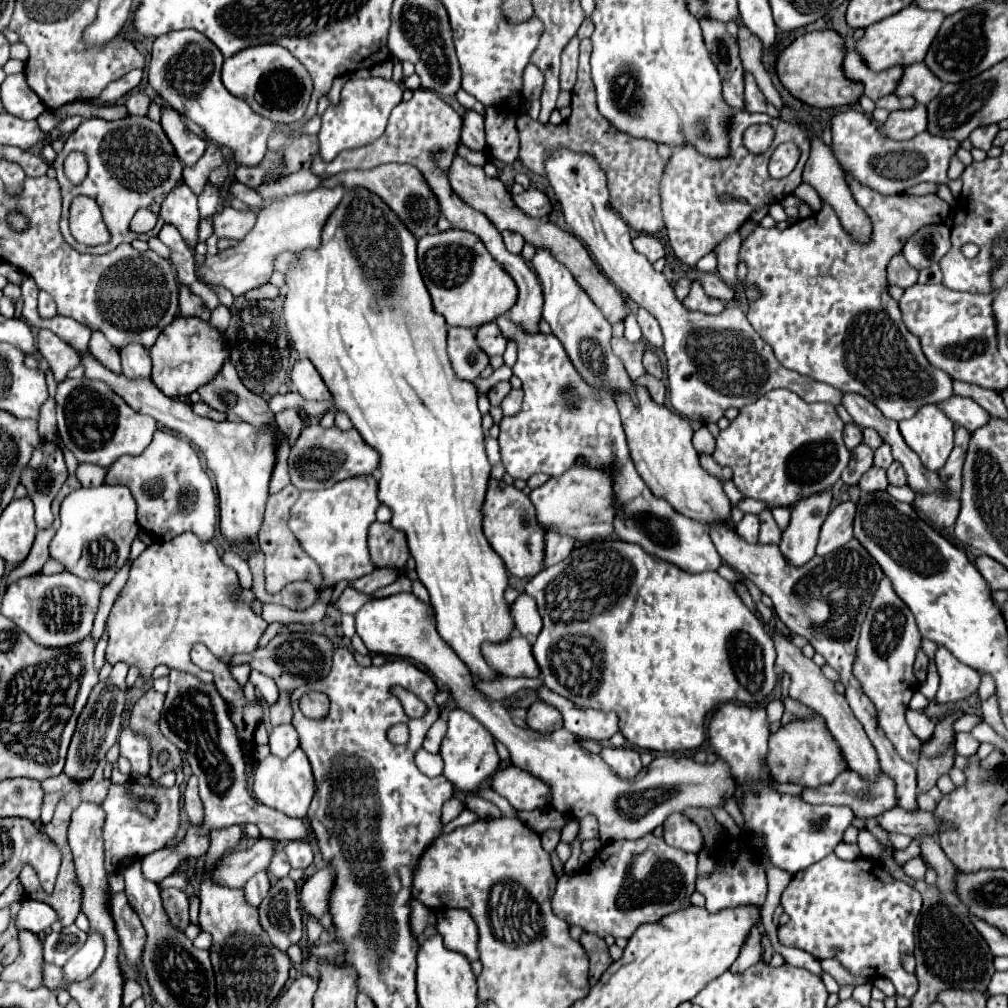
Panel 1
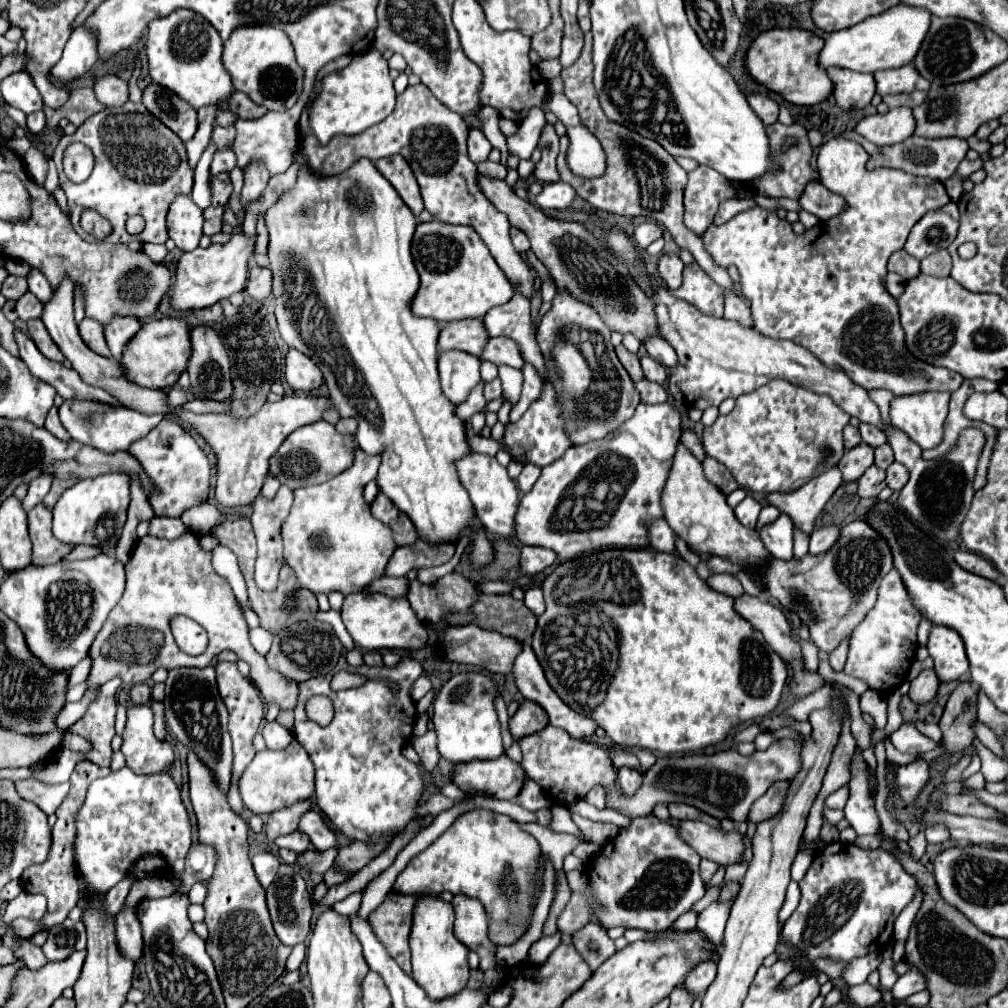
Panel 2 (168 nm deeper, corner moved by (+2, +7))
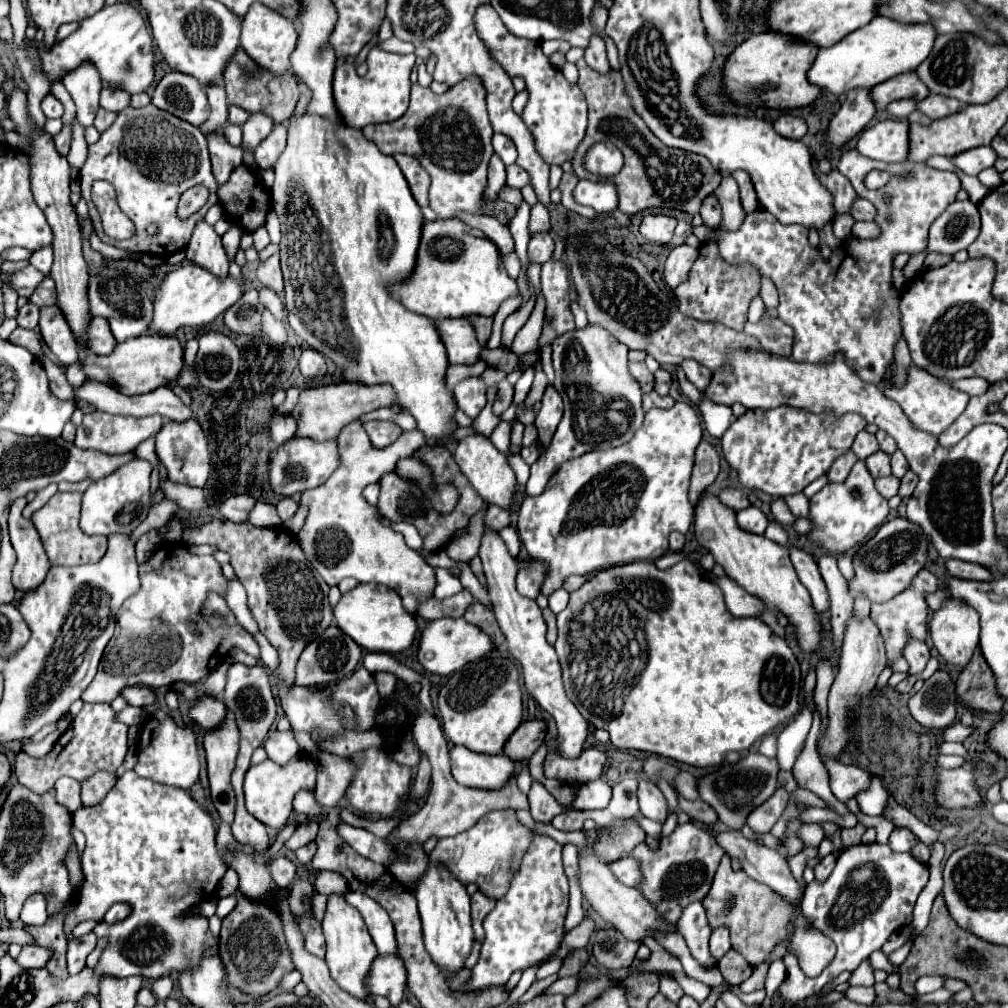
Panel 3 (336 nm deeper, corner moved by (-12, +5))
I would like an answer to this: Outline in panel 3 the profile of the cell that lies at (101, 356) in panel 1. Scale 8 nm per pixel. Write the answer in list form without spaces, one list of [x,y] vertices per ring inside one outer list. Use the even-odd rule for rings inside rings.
[[[94,316],[88,330],[88,348],[94,354],[110,354],[114,346],[116,346],[116,340],[112,338],[108,320],[104,320],[102,316]]]

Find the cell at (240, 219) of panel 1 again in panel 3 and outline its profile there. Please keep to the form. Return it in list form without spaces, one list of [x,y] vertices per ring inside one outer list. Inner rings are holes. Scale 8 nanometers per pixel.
[[[276,126],[268,138],[264,138],[264,142],[256,148],[254,152],[254,160],[256,160],[256,166],[260,170],[268,170],[268,168],[274,168],[280,154],[284,152],[284,146],[286,146],[286,130],[282,126]]]

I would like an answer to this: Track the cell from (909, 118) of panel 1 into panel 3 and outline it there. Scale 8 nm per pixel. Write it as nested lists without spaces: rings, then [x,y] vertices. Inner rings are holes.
[[[884,120],[872,128],[860,132],[858,152],[882,160],[882,162],[904,162],[910,152],[910,124],[898,120]]]

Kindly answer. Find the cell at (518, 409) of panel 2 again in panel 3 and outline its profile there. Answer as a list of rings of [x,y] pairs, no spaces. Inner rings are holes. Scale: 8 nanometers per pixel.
[[[548,386],[542,400],[540,400],[540,410],[536,414],[536,428],[538,428],[538,450],[544,452],[550,444],[552,434],[556,432],[556,426],[562,418],[562,398],[556,392],[554,386]]]

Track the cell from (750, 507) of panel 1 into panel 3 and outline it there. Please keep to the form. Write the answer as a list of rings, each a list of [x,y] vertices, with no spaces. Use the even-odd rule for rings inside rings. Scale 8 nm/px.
[[[848,452],[848,454],[842,454],[842,458],[838,458],[834,464],[832,464],[832,468],[828,470],[828,482],[832,482],[832,484],[840,484],[840,482],[844,482],[846,478],[848,478],[848,474],[852,472],[852,468],[854,468],[854,464],[858,462],[858,456],[854,454],[854,452]]]

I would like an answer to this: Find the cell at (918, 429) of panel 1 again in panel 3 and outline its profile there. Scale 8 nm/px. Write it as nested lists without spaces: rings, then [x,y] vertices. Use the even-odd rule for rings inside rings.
[[[910,366],[910,374],[908,374],[908,382],[904,388],[892,388],[892,378],[888,378],[882,386],[884,394],[898,402],[900,408],[904,410],[904,414],[908,416],[908,420],[918,428],[918,430],[924,430],[928,434],[934,434],[934,436],[940,436],[966,408],[970,396],[960,392],[960,390],[954,390],[948,382],[942,382],[938,380],[936,376],[928,374],[926,370],[920,370],[916,366]]]

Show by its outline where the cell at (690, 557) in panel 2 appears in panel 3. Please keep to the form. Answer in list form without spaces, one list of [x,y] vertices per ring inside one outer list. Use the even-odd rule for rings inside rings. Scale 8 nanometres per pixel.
[[[676,402],[668,410],[652,408],[634,438],[622,446],[608,450],[586,452],[578,458],[566,460],[550,478],[544,494],[526,496],[518,518],[518,536],[530,558],[548,562],[550,574],[544,580],[542,594],[562,586],[562,580],[572,574],[592,574],[608,566],[628,564],[634,560],[658,560],[668,552],[668,536],[672,530],[686,534],[694,506],[688,500],[690,472],[694,464],[694,450],[702,440],[702,426],[696,410],[686,402]]]

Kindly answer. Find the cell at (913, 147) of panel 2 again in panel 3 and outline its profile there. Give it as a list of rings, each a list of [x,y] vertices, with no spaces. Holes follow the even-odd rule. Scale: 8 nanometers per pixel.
[[[978,146],[978,148],[972,148],[972,150],[964,150],[960,154],[954,154],[950,160],[964,174],[978,176],[980,170],[984,170],[988,166],[994,166],[996,152],[990,146]]]

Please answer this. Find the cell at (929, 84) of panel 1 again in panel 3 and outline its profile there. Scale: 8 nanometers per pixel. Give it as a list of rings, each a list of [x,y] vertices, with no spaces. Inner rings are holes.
[[[916,72],[912,74],[900,74],[900,78],[890,78],[888,82],[882,82],[872,90],[872,98],[876,100],[878,110],[884,110],[884,106],[892,100],[902,100],[902,98],[914,98],[914,100],[924,100],[930,94],[928,86],[918,78]]]

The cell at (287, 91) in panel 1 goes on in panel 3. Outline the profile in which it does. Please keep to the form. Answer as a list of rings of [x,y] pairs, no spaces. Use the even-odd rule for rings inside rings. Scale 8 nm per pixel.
[[[254,4],[248,14],[244,16],[242,22],[242,36],[240,36],[240,46],[244,52],[264,70],[268,70],[272,76],[282,76],[286,72],[292,72],[290,56],[296,50],[298,44],[298,32],[292,22],[288,22],[284,16],[268,10],[266,6]]]

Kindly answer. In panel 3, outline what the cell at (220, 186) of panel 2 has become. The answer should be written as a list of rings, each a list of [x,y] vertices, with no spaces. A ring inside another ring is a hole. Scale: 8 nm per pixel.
[[[222,132],[216,134],[216,138],[208,138],[208,150],[210,150],[210,160],[212,160],[212,174],[218,182],[218,186],[226,184],[230,180],[230,174],[244,164],[242,160],[242,150],[230,146]]]

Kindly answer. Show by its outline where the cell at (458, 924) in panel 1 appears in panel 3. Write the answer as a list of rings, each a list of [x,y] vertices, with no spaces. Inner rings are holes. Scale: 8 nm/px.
[[[474,894],[472,896],[472,926],[474,926],[474,934],[476,934],[476,942],[484,942],[484,930],[482,930],[482,920],[488,916],[488,912],[492,912],[494,908],[494,900],[486,898],[484,894]]]

